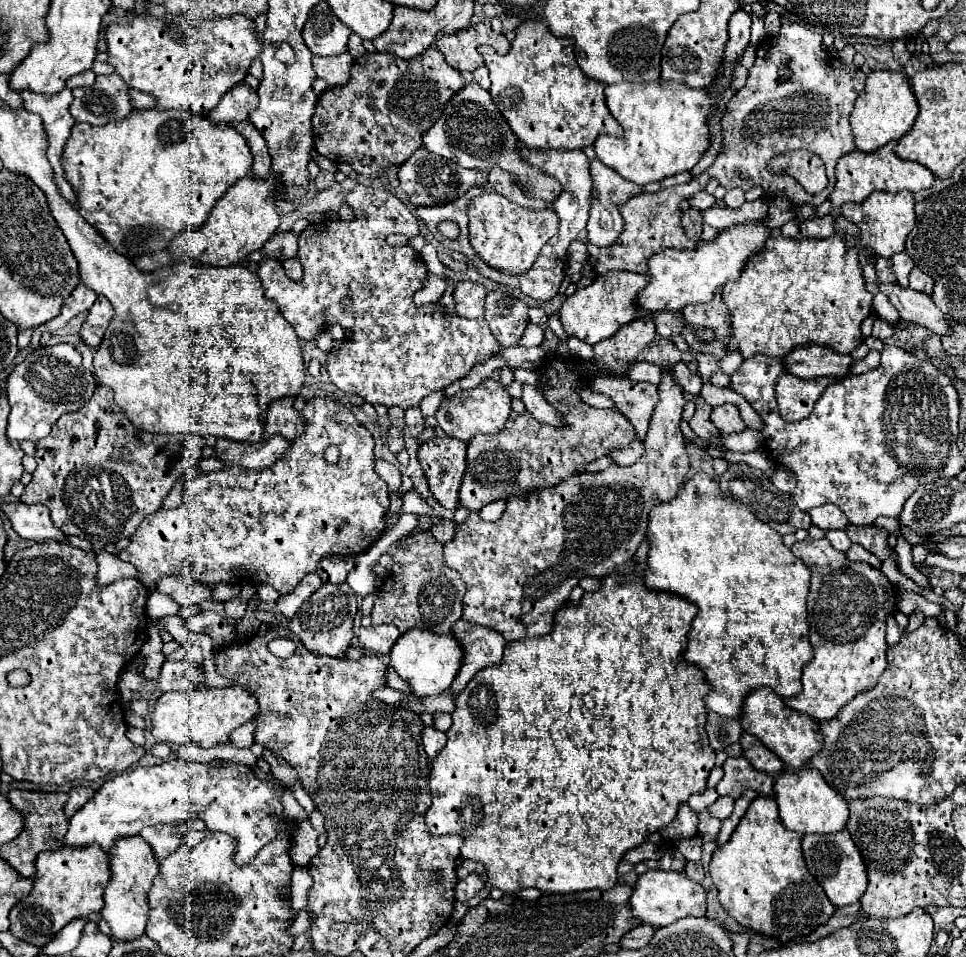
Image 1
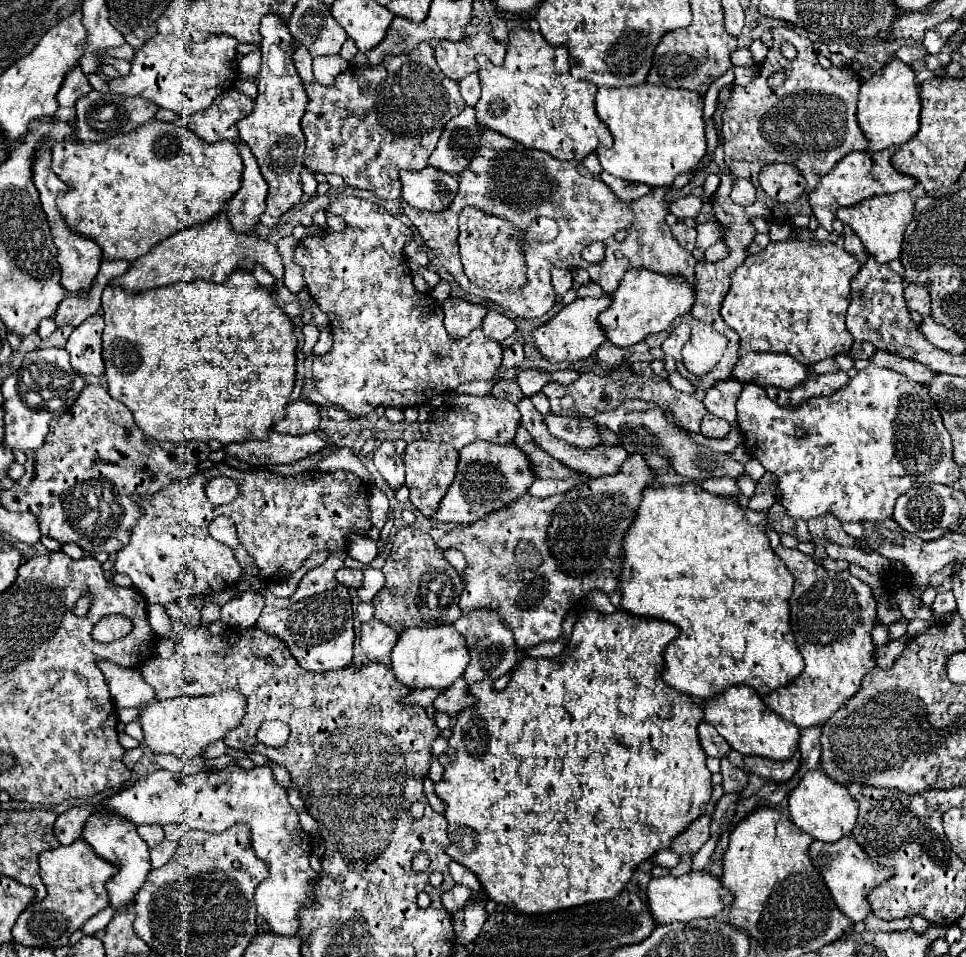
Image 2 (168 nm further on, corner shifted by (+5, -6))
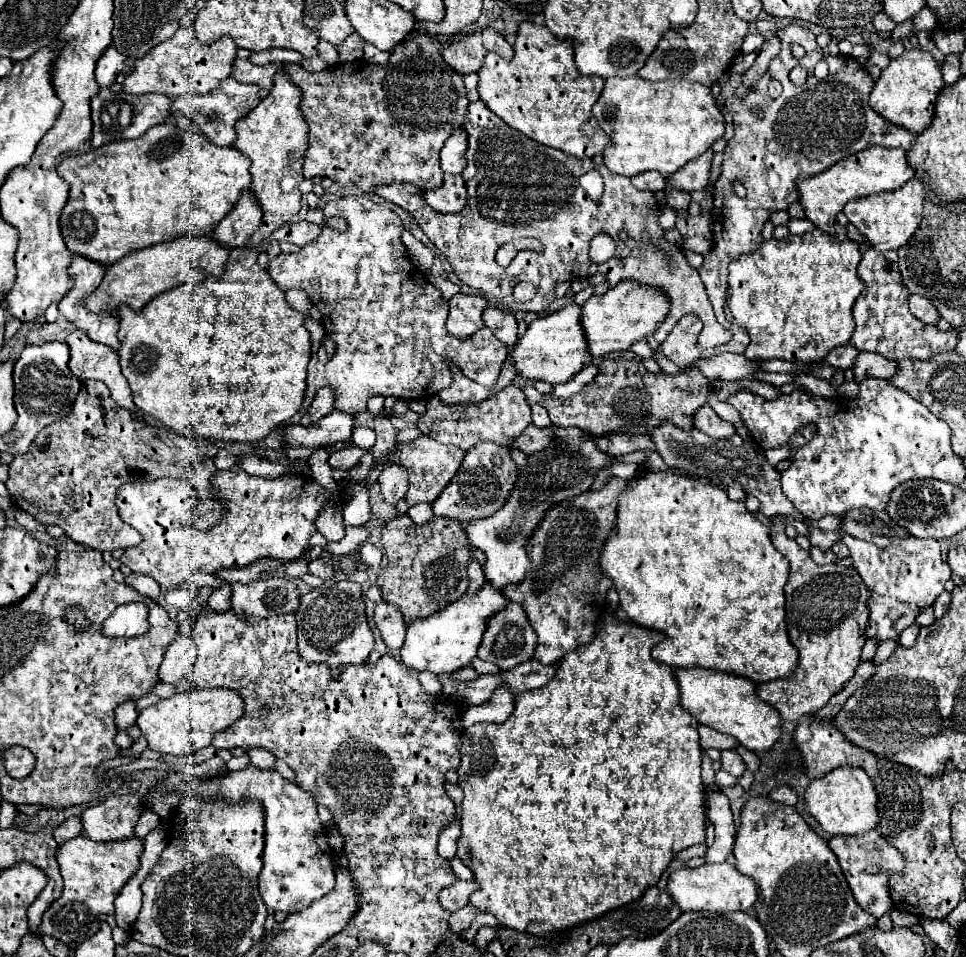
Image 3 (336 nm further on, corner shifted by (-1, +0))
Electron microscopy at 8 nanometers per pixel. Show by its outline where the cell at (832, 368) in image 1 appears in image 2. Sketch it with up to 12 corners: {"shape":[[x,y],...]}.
{"shape":[[743,355],[731,377],[791,389],[809,371],[789,355]]}

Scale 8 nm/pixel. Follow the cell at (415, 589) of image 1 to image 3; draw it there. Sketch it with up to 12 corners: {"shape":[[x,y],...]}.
{"shape":[[409,515],[383,529],[383,599],[405,623],[467,591],[465,529]]}

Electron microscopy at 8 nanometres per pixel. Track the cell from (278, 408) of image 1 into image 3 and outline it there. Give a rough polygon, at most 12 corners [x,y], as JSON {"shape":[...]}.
{"shape":[[331,387],[313,397],[311,407],[301,417],[301,425],[313,425],[335,407]]}

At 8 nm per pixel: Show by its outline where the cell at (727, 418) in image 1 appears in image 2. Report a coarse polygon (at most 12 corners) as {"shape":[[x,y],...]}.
{"shape":[[707,413],[701,435],[723,439],[729,435],[729,421]]}

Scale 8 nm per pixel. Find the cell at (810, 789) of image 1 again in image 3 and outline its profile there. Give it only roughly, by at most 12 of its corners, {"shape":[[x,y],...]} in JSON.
{"shape":[[859,767],[809,783],[805,809],[829,835],[877,825],[877,793]]}

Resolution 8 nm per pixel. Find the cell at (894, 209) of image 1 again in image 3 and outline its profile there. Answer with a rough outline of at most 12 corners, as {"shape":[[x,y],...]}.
{"shape":[[919,179],[859,197],[843,213],[881,253],[923,219]]}

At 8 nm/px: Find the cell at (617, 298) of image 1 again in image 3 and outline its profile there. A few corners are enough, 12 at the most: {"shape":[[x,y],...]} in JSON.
{"shape":[[581,305],[535,319],[511,355],[555,385],[593,361]]}

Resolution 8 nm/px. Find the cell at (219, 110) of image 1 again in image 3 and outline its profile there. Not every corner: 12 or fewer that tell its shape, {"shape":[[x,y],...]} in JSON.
{"shape":[[225,79],[209,95],[173,97],[215,145],[235,141],[235,123],[259,105],[259,87]]}

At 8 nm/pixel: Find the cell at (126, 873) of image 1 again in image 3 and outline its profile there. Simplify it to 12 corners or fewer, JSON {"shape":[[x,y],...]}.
{"shape":[[113,795],[81,815],[93,841],[125,841],[145,803]]}

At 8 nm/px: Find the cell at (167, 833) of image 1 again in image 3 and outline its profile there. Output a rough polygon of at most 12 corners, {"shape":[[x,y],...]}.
{"shape":[[151,809],[141,813],[137,837],[143,839],[149,831],[157,829],[161,817]]}

